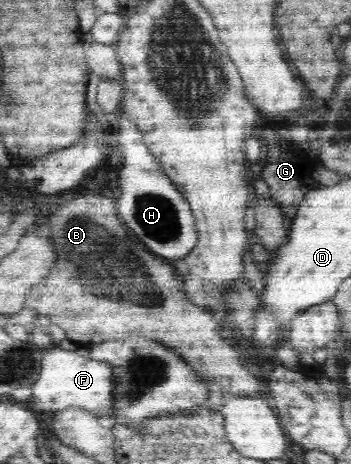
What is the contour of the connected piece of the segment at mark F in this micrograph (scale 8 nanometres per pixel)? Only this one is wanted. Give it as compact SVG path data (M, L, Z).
M57 345L51 350L45 350L44 354L45 356L41 360L41 372L39 372L35 384L31 386L32 396L30 399L34 402L31 408L49 410L52 413L66 408L77 407L88 410L93 416L113 416L115 414L115 397L113 397L115 383L113 383L113 368L111 368L111 364L81 358L75 352L57 348Z

